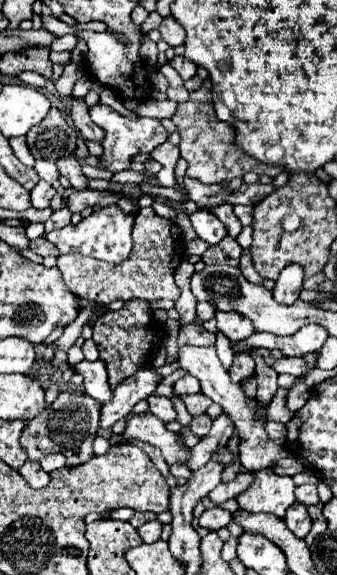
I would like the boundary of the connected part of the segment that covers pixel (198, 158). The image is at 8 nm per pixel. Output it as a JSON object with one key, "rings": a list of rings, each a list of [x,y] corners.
{"rings":[[[203,81],[203,85],[189,93],[189,99],[177,107],[173,123],[179,127],[181,135],[181,157],[187,161],[187,177],[197,179],[205,185],[227,183],[235,177],[243,177],[247,171],[255,171],[259,175],[279,175],[283,167],[267,165],[251,159],[239,145],[235,145],[235,127],[217,119],[213,101],[211,101],[211,81]]]}

